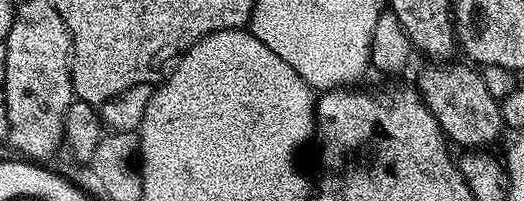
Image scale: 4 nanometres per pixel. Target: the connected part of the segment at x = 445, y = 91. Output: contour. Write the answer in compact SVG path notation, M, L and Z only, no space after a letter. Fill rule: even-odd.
M430 63L416 80L422 102L432 111L436 123L455 146L463 145L466 151L478 151L504 133L502 106L484 87L484 79L477 68L455 63ZM474 68L474 69L469 69Z

